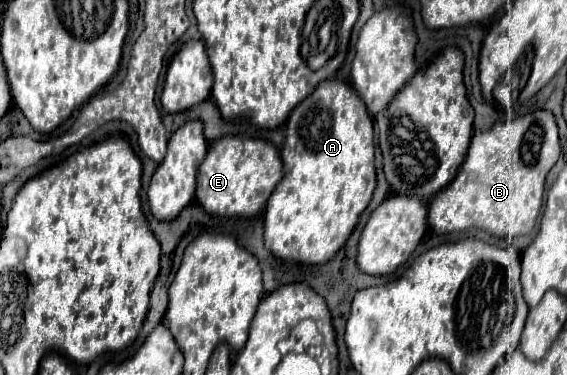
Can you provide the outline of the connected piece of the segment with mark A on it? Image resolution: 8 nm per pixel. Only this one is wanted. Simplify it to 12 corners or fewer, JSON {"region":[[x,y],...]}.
{"region":[[324,80],[286,122],[264,242],[326,264],[376,188],[372,118]]}

